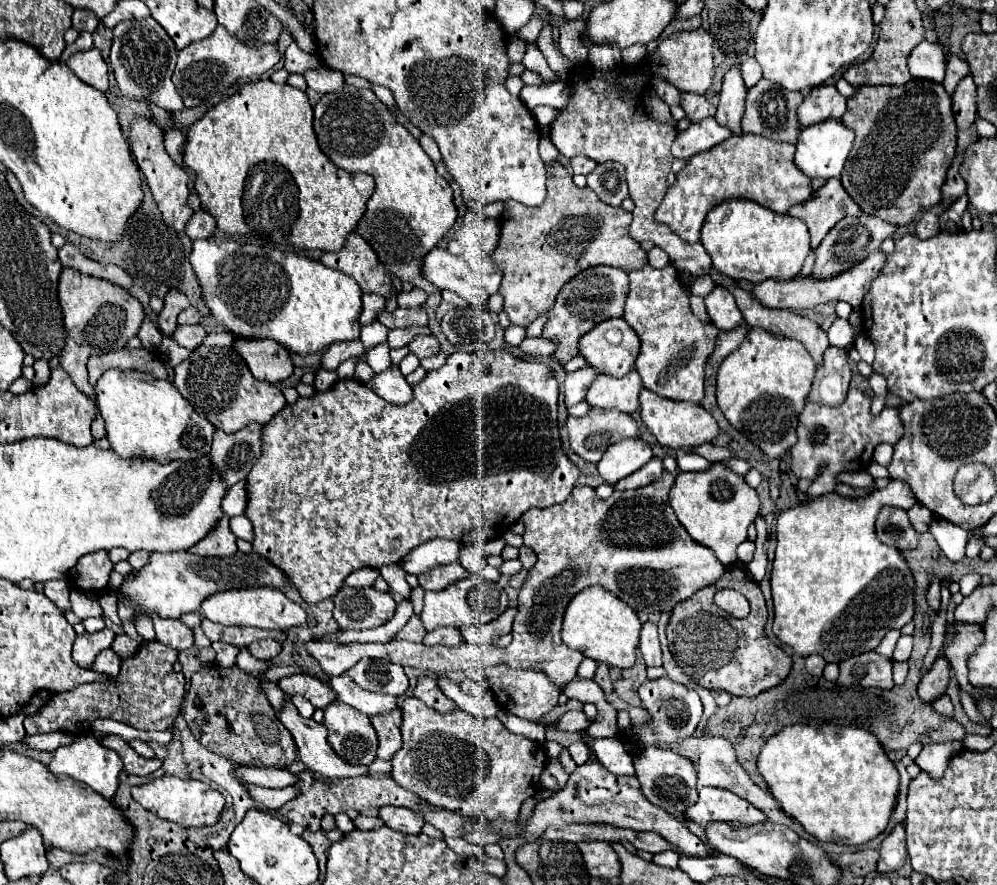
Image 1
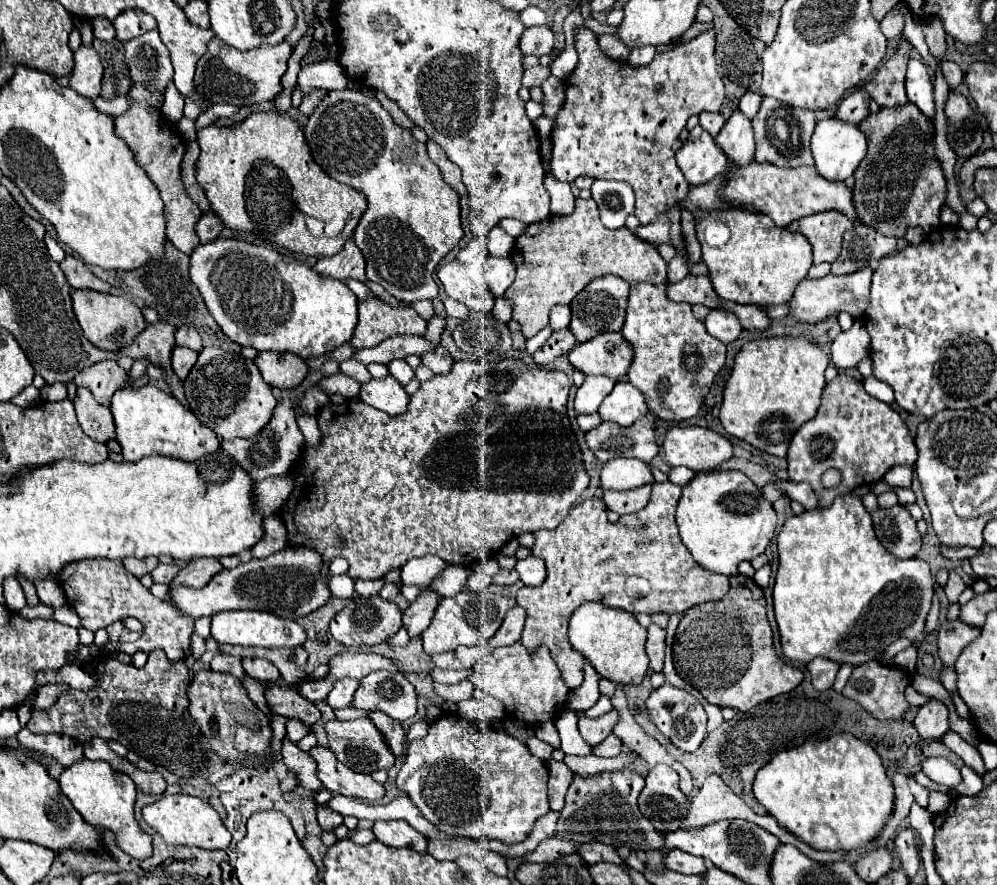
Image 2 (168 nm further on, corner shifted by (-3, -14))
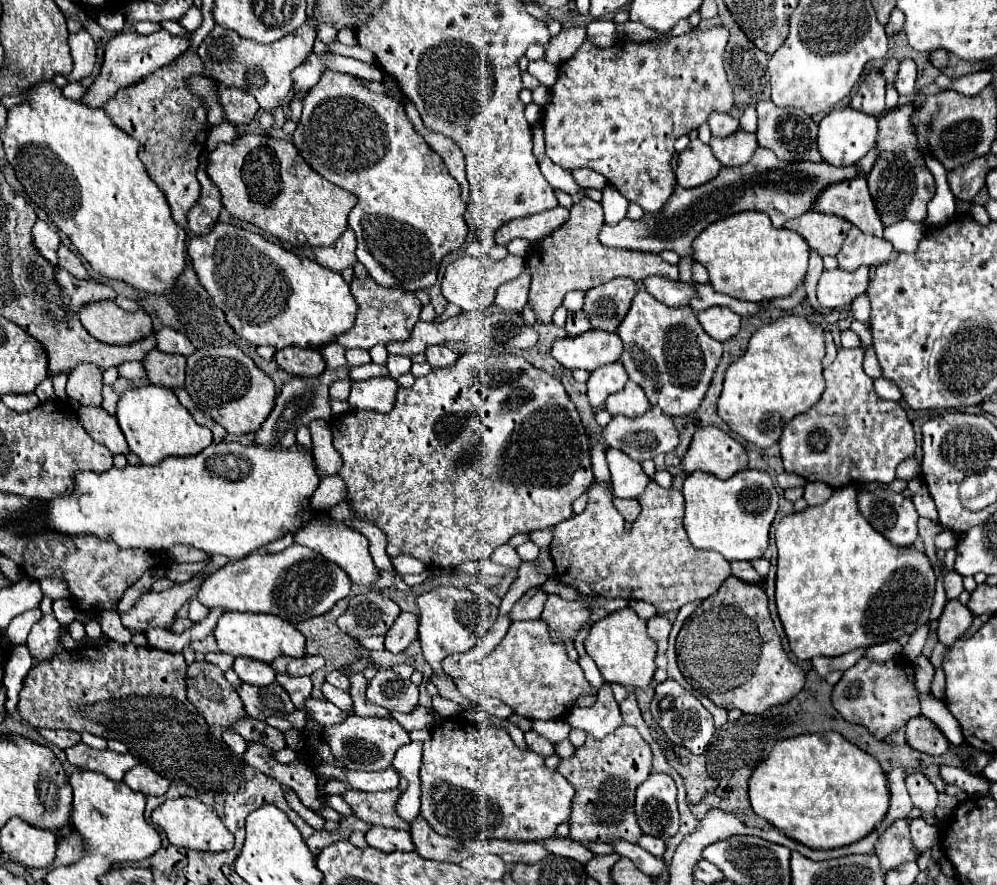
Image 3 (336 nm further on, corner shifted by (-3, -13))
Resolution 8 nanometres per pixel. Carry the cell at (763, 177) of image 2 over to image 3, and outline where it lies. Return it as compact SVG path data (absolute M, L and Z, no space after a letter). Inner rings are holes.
M863 177L827 185L823 193L817 195L811 209L843 217L851 221L855 227L863 229L863 233L867 235L883 235L883 223L875 213L871 195L867 193L867 181Z

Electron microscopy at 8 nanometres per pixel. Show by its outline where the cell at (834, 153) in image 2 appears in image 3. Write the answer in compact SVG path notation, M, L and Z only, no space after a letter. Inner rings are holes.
M843 107L831 111L821 119L819 133L817 133L817 147L825 163L835 167L849 167L855 165L863 155L867 155L875 147L875 133L877 133L875 117L855 111L851 107Z

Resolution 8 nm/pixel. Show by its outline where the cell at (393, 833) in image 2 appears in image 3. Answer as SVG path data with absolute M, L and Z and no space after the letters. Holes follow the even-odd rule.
M373 825L367 831L367 843L379 851L391 853L391 851L415 851L415 845L411 841L411 833L405 829L393 829L383 825Z

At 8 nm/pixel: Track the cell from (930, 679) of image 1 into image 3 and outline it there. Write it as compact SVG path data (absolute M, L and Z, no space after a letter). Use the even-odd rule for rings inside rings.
M917 715L907 723L907 743L929 755L943 755L949 749L947 737L925 715Z

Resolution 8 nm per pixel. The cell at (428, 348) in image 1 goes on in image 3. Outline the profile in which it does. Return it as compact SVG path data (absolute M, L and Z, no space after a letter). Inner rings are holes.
M433 345L425 351L425 357L427 357L427 363L431 367L449 367L457 361L457 353L453 353L449 347L445 345Z

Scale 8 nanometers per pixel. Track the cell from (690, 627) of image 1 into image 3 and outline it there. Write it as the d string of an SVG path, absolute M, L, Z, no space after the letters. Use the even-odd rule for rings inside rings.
M733 575L711 599L701 601L699 607L691 613L691 617L683 623L677 635L677 659L687 683L723 709L737 707L743 713L763 713L773 705L789 701L805 685L803 669L791 663L781 647L781 639L769 617L765 591L759 585L749 585Z

